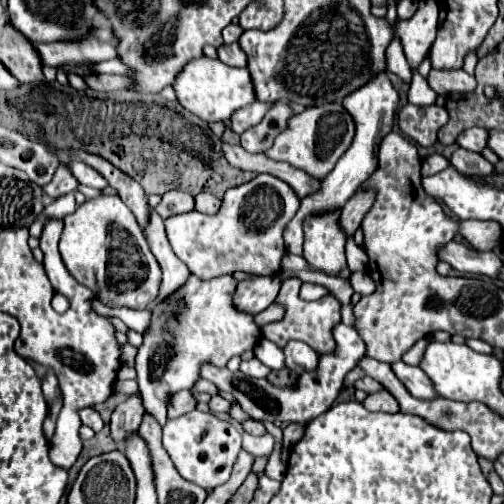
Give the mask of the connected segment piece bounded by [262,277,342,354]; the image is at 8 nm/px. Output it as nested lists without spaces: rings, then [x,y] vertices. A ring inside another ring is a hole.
[[[296,277],[282,282],[282,290],[280,290],[280,294],[278,294],[278,298],[274,302],[284,308],[284,318],[266,324],[262,328],[262,336],[266,340],[278,344],[280,348],[284,348],[284,342],[288,342],[288,340],[302,340],[310,348],[314,348],[318,354],[328,354],[336,346],[336,342],[332,338],[332,328],[340,322],[342,304],[334,294],[328,294],[328,296],[316,300],[316,302],[304,302],[304,300],[298,298],[301,285],[302,282]]]

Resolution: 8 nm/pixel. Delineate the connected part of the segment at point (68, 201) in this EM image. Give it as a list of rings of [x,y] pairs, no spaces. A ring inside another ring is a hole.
[[[66,194],[64,198],[58,198],[56,202],[48,204],[48,206],[42,210],[42,218],[64,218],[64,216],[70,214],[72,210],[76,210],[74,194]]]

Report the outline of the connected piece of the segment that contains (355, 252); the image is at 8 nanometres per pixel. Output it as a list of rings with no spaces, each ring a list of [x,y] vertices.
[[[352,238],[346,242],[346,258],[348,258],[348,268],[350,268],[352,272],[356,272],[356,270],[364,270],[364,268],[366,268],[368,258],[366,258],[364,250],[358,248],[358,246],[354,244]]]

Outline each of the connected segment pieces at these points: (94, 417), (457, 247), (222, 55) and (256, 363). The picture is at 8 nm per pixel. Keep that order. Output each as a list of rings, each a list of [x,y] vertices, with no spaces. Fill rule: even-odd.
[[[86,408],[86,410],[82,410],[82,424],[84,424],[84,426],[90,426],[94,432],[100,432],[102,426],[104,426],[100,414],[98,414],[94,408]]]
[[[448,242],[438,250],[438,260],[452,266],[456,272],[464,274],[482,274],[496,277],[502,268],[502,260],[494,252],[478,252],[474,248],[464,246],[462,242]]]
[[[222,44],[218,48],[218,60],[228,66],[246,66],[246,54],[238,44]]]
[[[252,358],[252,360],[240,364],[240,372],[244,372],[246,376],[252,376],[252,378],[266,378],[270,374],[270,368],[264,366],[260,360]]]

